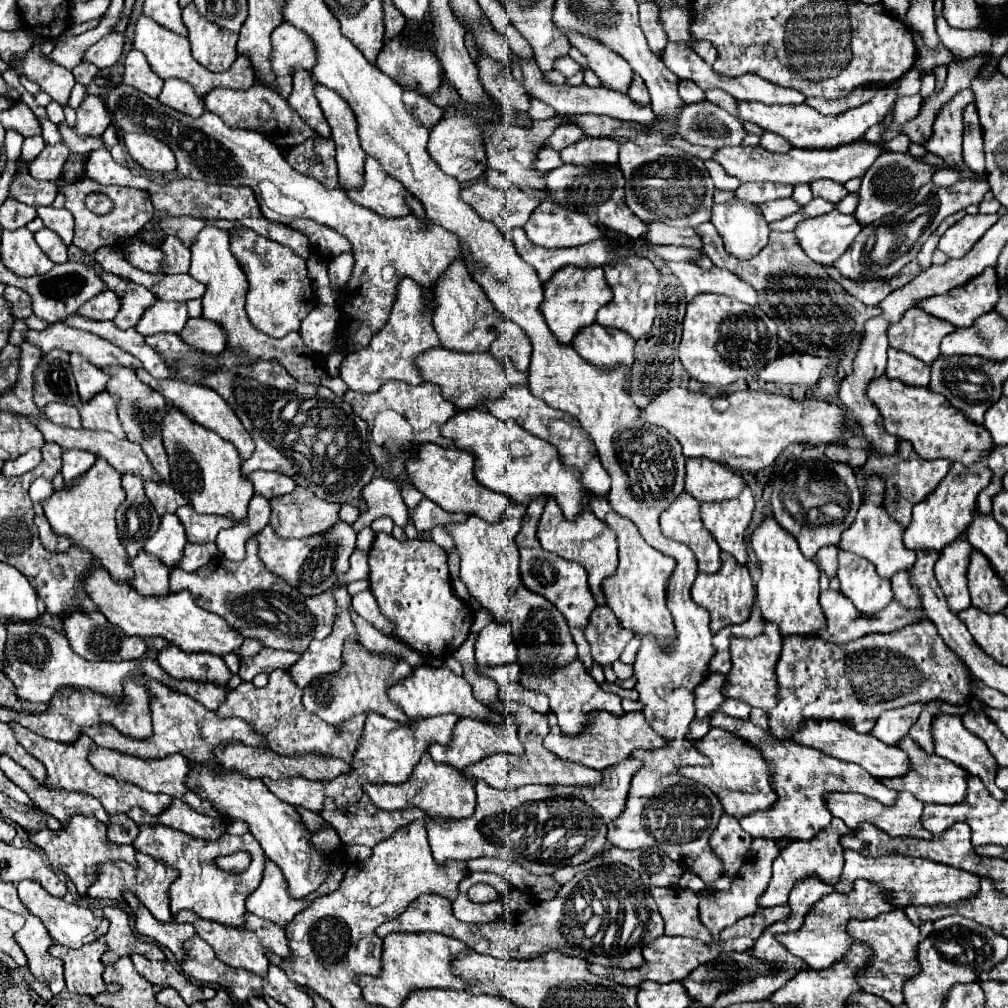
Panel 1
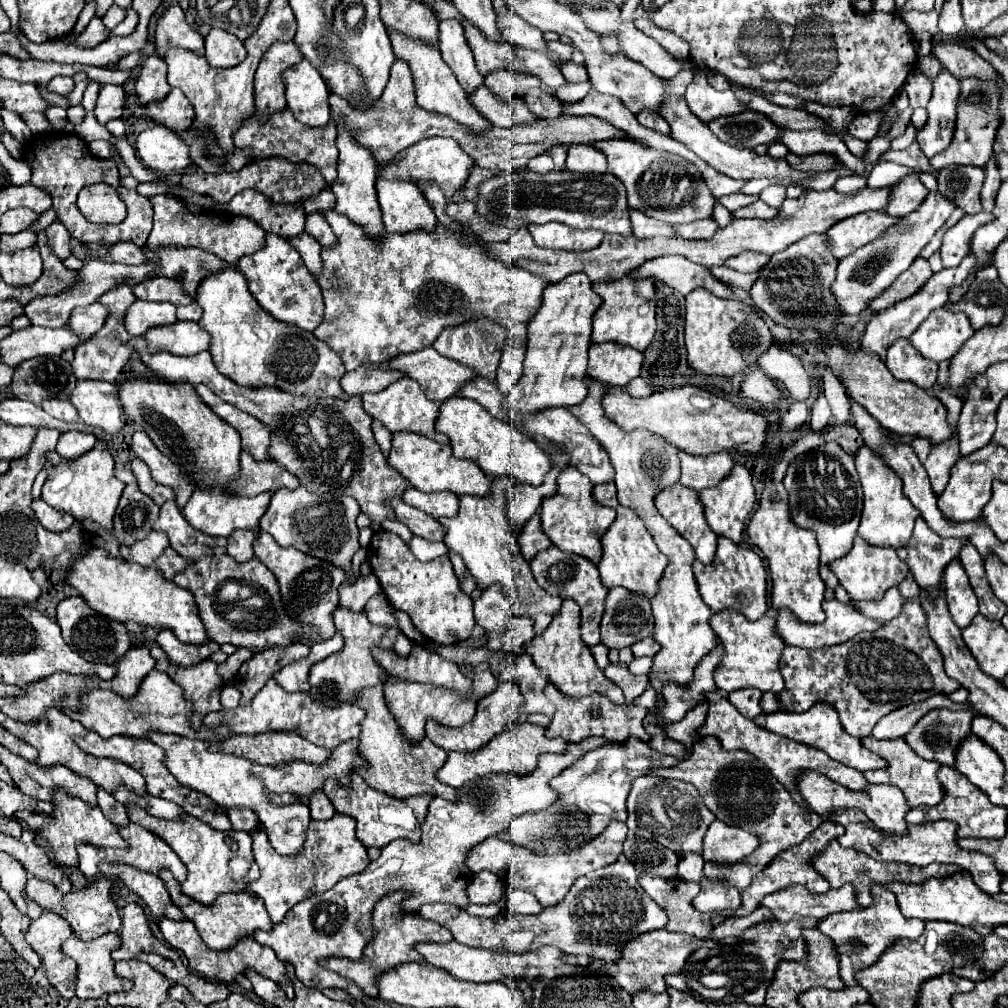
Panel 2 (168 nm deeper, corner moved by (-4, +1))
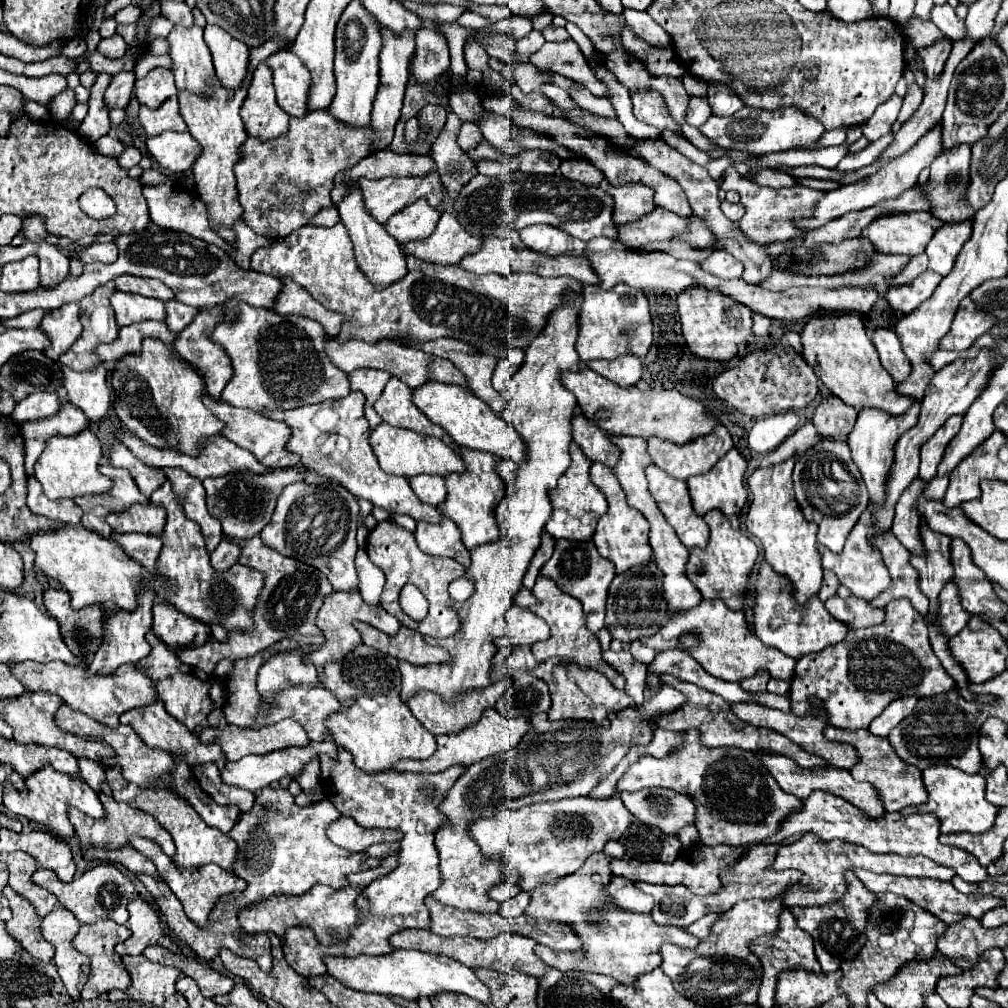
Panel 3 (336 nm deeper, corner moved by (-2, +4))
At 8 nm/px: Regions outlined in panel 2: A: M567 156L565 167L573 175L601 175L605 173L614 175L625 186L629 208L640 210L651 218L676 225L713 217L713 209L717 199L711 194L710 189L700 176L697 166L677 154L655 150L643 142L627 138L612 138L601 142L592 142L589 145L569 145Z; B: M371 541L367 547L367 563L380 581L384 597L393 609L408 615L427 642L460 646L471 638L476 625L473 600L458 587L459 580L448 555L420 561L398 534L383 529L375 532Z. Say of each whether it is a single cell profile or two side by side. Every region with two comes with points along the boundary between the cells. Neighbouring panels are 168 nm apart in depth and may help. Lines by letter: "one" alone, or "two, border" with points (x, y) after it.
A: two, border (590, 143), (604, 157), (607, 172)
B: one

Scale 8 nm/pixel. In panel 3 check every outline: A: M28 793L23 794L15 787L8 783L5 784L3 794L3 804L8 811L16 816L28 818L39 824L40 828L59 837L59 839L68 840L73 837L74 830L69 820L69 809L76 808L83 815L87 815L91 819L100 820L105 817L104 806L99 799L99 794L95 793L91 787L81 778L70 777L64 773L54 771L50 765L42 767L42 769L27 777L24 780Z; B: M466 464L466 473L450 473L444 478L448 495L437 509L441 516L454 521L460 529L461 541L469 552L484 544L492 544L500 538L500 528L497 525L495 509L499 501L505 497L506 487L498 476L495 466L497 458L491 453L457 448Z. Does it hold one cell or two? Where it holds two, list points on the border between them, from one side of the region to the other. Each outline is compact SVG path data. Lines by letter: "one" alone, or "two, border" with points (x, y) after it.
A: one
B: one

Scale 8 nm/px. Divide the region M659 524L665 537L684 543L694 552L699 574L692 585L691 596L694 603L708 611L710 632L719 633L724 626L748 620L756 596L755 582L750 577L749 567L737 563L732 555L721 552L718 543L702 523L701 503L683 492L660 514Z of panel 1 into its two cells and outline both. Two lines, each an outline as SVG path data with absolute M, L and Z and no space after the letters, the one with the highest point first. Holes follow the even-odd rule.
M683 492L672 502L668 509L665 509L660 514L659 524L661 533L665 537L684 543L684 545L694 552L699 573L714 574L722 569L721 549L718 543L716 543L716 540L714 540L714 537L712 537L712 534L704 527L701 519L701 503L698 503L694 497Z
M721 552L722 569L718 573L699 573L691 588L694 603L700 605L709 614L709 629L712 634L730 624L741 624L749 619L753 605L755 605L755 582L750 577L749 567L740 565L732 555Z

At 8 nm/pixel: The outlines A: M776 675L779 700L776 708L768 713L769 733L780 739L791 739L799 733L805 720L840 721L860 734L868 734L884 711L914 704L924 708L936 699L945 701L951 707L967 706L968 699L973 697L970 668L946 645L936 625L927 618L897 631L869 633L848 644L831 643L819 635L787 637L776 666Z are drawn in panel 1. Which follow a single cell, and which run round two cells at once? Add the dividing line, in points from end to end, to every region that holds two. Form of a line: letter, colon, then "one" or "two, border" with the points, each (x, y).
A: one

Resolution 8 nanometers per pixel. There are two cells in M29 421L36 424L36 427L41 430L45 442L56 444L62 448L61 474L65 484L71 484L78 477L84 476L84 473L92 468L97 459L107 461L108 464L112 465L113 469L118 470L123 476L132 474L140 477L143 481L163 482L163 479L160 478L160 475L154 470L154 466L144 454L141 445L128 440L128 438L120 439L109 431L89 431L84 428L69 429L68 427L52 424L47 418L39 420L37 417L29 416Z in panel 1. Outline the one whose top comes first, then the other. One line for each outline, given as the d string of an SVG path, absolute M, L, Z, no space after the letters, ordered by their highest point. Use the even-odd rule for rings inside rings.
M29 416L29 421L36 424L36 427L41 430L45 442L60 446L63 452L75 449L94 453L97 459L107 461L108 464L112 465L113 469L118 470L123 476L132 474L133 476L140 477L143 481L163 482L163 479L160 478L160 475L154 470L154 466L152 466L152 463L148 460L146 454L144 454L141 445L128 440L128 438L120 439L109 431L89 431L84 428L69 429L68 427L52 424L47 418L39 420L37 417Z
M70 449L63 452L61 474L65 484L71 484L75 479L84 476L88 469L96 463L96 455L94 453L82 450Z

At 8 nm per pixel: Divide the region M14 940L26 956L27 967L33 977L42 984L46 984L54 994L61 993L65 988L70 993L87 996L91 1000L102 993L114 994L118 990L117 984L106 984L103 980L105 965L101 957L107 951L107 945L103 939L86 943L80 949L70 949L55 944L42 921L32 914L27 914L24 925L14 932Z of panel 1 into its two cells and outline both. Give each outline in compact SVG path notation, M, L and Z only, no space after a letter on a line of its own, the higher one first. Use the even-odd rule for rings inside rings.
M32 914L25 916L25 923L14 932L14 940L27 959L27 967L37 981L46 984L54 994L65 988L63 961L48 953L55 942L44 928L42 921Z
M105 940L86 943L80 949L70 949L60 944L53 944L48 953L63 961L65 989L70 993L87 996L91 999L102 993L114 994L117 984L106 984L103 980L105 965L101 961L107 951Z

